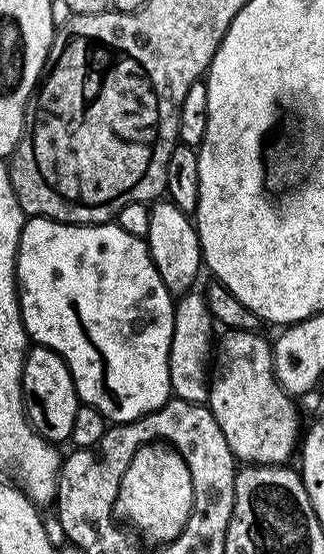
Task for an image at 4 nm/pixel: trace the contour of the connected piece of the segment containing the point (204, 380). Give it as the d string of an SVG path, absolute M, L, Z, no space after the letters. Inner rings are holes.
M188 293L178 296L173 317L173 337L169 349L169 377L176 399L206 404L209 399L209 368L213 363L213 344L217 324L207 304L206 294Z

